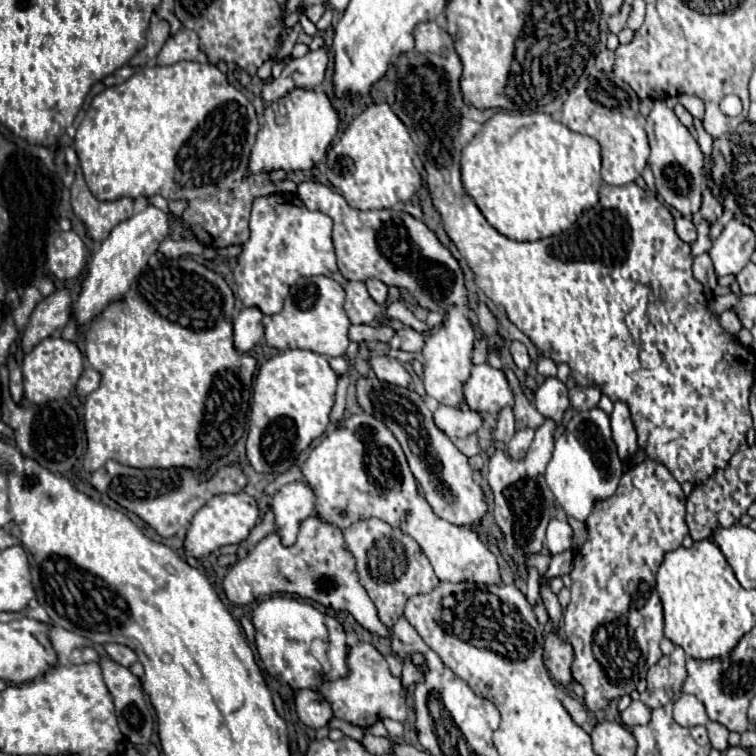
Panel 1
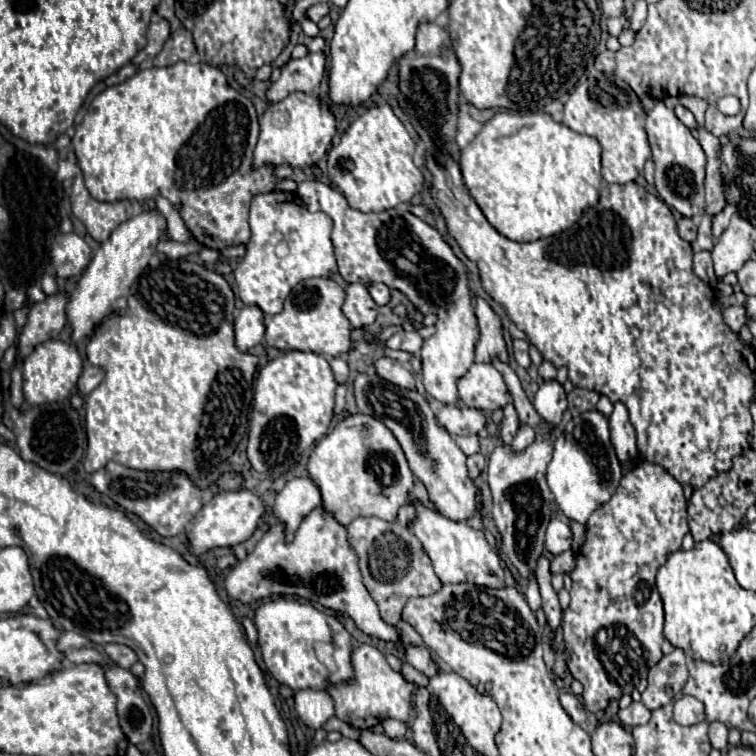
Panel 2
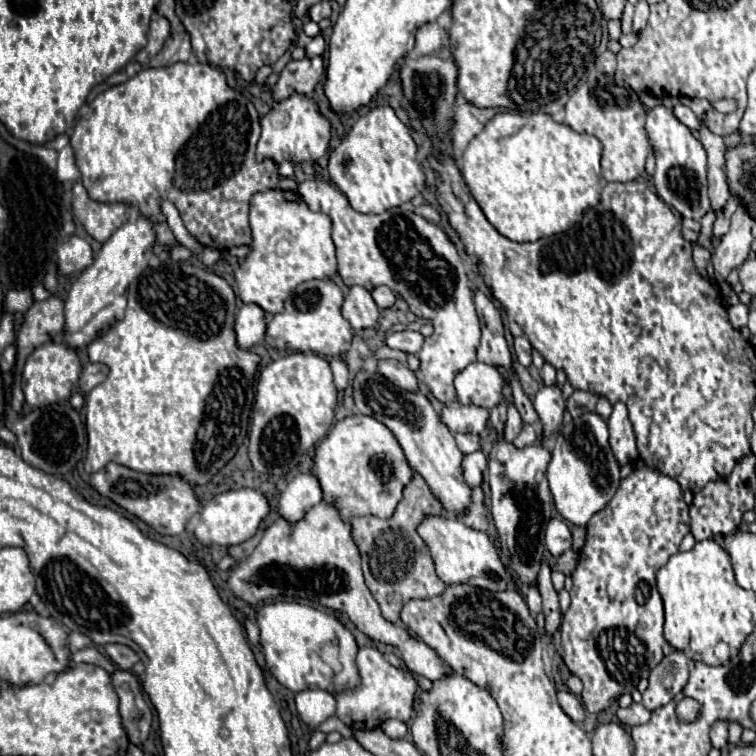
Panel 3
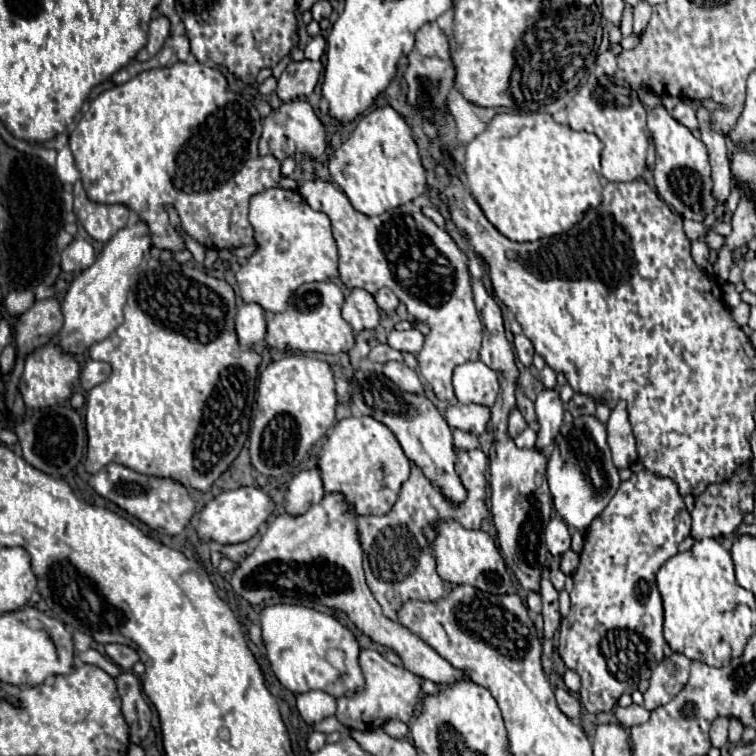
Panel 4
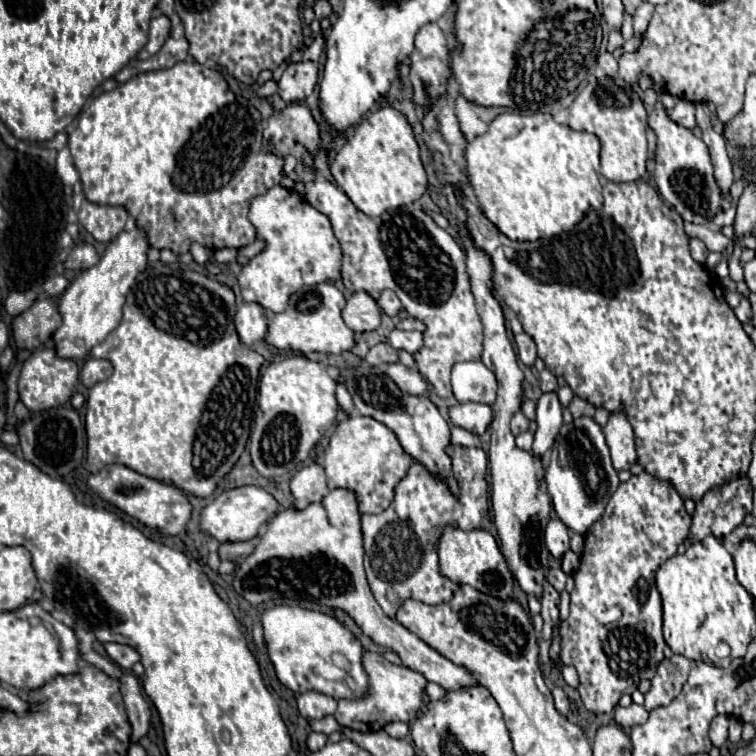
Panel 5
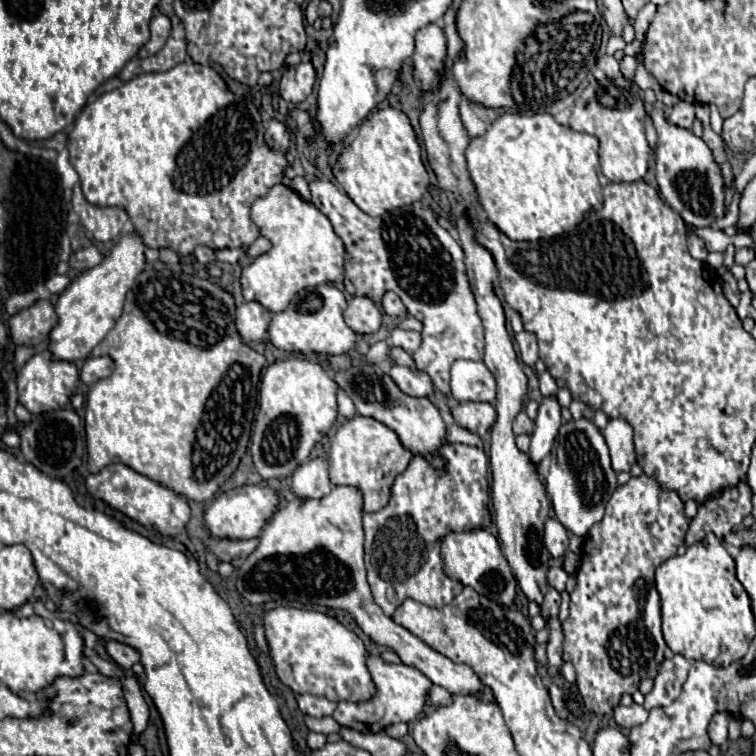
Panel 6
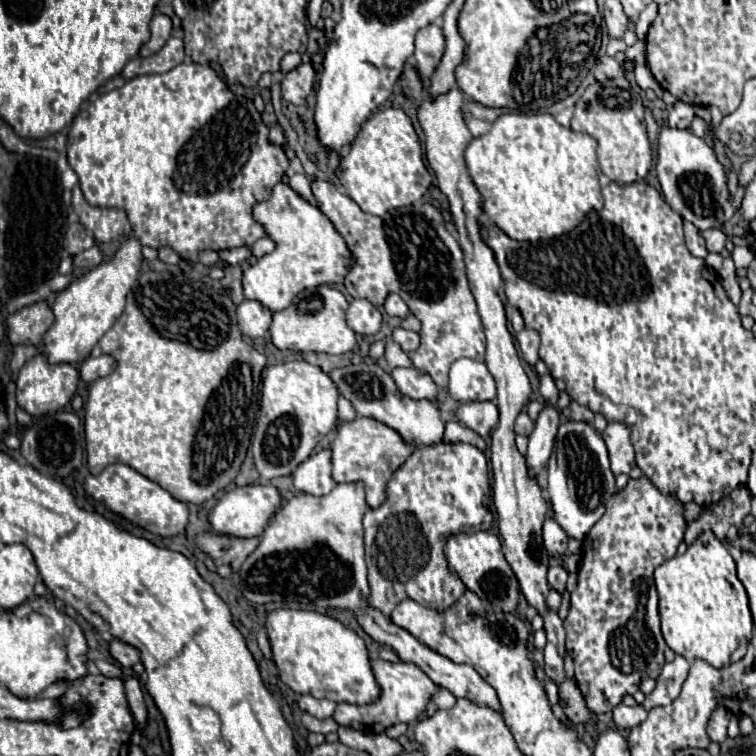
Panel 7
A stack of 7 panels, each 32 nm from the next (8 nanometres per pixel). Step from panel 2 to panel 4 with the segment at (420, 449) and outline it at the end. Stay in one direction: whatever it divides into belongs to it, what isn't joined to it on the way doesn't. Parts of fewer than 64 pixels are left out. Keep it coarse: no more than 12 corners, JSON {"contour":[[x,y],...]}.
{"contour":[[378,370],[348,372],[360,414],[396,434],[402,450],[454,504],[452,430],[424,394]]}

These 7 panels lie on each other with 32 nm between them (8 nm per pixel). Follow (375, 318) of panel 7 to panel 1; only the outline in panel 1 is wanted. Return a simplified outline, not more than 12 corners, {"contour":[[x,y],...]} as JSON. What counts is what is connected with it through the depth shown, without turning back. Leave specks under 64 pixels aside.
{"contour":[[348,282],[344,312],[352,324],[370,324],[380,306],[364,282]]}

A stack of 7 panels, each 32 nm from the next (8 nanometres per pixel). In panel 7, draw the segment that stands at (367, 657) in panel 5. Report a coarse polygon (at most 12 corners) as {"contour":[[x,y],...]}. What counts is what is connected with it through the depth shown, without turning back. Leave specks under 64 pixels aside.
{"contour":[[372,660],[382,696],[334,720],[380,734],[424,714],[434,684],[412,662]]}

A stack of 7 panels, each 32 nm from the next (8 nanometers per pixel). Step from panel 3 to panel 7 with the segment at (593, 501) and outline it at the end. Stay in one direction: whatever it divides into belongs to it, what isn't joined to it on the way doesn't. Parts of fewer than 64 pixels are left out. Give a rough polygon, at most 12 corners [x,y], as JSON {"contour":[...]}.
{"contour":[[560,424],[548,464],[554,520],[584,540],[616,492],[590,424]]}

